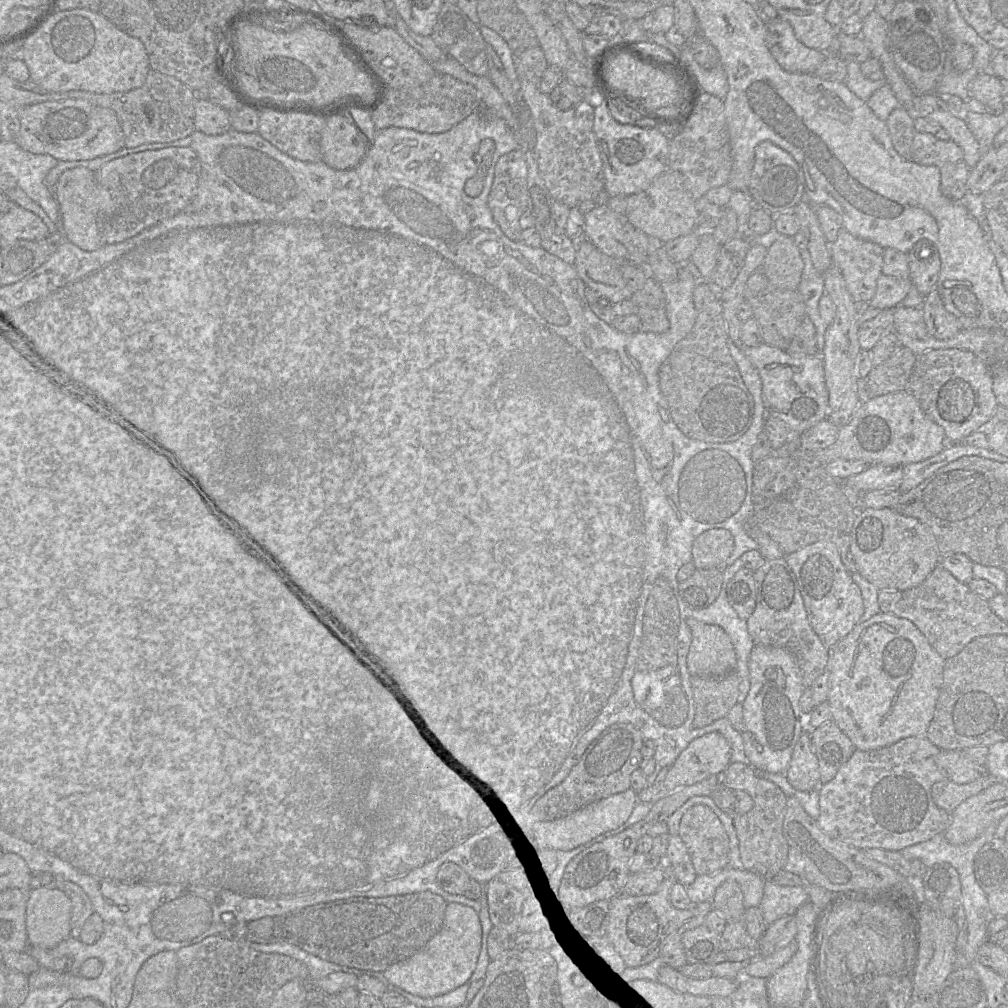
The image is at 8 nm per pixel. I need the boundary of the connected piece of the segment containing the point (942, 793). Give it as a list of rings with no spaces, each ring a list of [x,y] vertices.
[[[990,774],[966,784],[957,784],[948,778],[944,778],[943,780],[933,784],[931,788],[931,795],[934,803],[939,808],[945,810],[948,813],[952,813],[963,801],[965,801],[966,799],[972,796],[977,795],[978,793],[985,790],[995,782],[1004,782],[1004,781],[998,781]]]

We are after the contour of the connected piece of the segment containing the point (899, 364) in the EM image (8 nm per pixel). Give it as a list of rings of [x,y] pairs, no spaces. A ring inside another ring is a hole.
[[[901,346],[885,362],[873,367],[863,380],[863,399],[870,399],[905,391],[911,377],[917,355]]]

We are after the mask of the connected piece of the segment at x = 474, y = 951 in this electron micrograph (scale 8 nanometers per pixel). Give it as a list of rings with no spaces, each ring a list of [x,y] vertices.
[[[448,904],[439,931],[418,952],[383,972],[386,980],[421,998],[444,995],[461,986],[475,969],[479,955],[478,917],[470,906]]]

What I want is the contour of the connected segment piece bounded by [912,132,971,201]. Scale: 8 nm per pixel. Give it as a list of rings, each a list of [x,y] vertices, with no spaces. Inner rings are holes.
[[[916,132],[912,145],[912,161],[940,169],[940,189],[944,196],[956,201],[968,191],[970,168],[962,149],[952,140],[941,140],[930,133]]]

